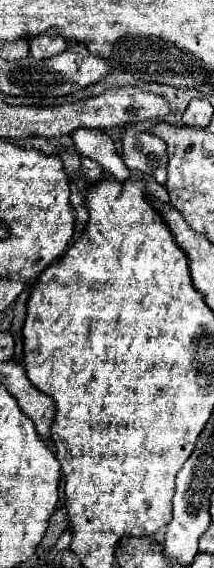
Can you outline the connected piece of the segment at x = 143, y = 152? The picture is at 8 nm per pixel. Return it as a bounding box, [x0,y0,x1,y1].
[123,128,167,184]

